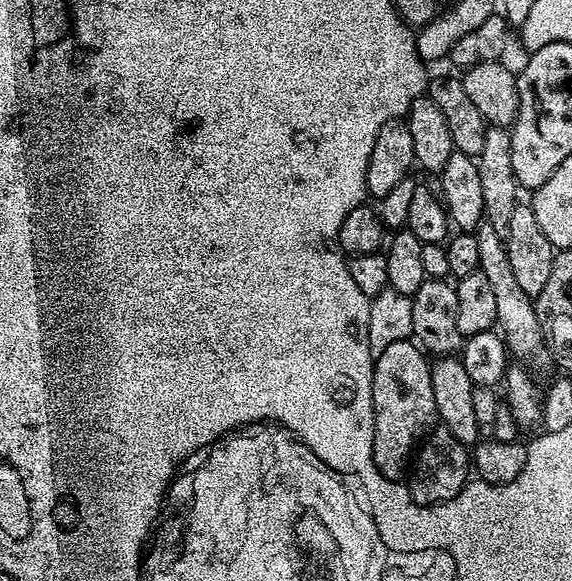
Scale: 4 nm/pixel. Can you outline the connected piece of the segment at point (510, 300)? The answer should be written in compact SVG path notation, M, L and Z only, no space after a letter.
M482 222L476 229L476 243L480 249L480 271L492 282L492 291L496 297L496 310L498 311L497 331L505 340L511 353L517 354L524 360L534 360L544 352L544 337L538 315L534 309L534 300L516 283L512 275L512 266L508 262L506 242L503 233L497 232L492 225Z

